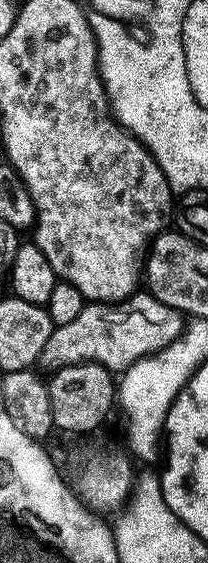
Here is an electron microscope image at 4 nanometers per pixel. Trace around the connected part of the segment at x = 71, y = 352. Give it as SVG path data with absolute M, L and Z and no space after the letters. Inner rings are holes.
M136 292L123 302L87 302L80 314L69 324L61 324L52 329L49 340L43 349L42 365L54 372L63 366L72 366L82 362L96 362L112 372L128 370L134 362L148 358L151 354L173 344L185 332L185 318L179 311L161 304L151 294Z

